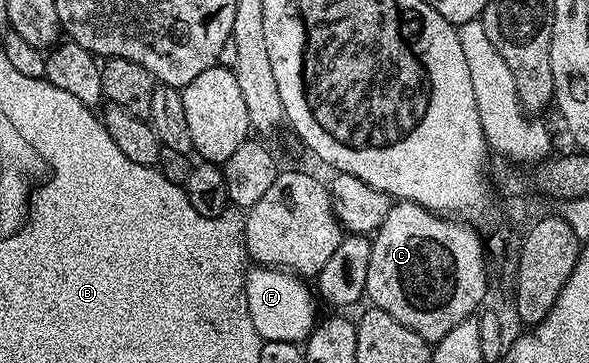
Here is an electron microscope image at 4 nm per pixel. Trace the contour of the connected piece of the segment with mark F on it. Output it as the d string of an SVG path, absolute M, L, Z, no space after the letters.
M251 267L243 290L249 303L249 319L263 341L306 342L317 324L317 297L304 278L278 267Z

